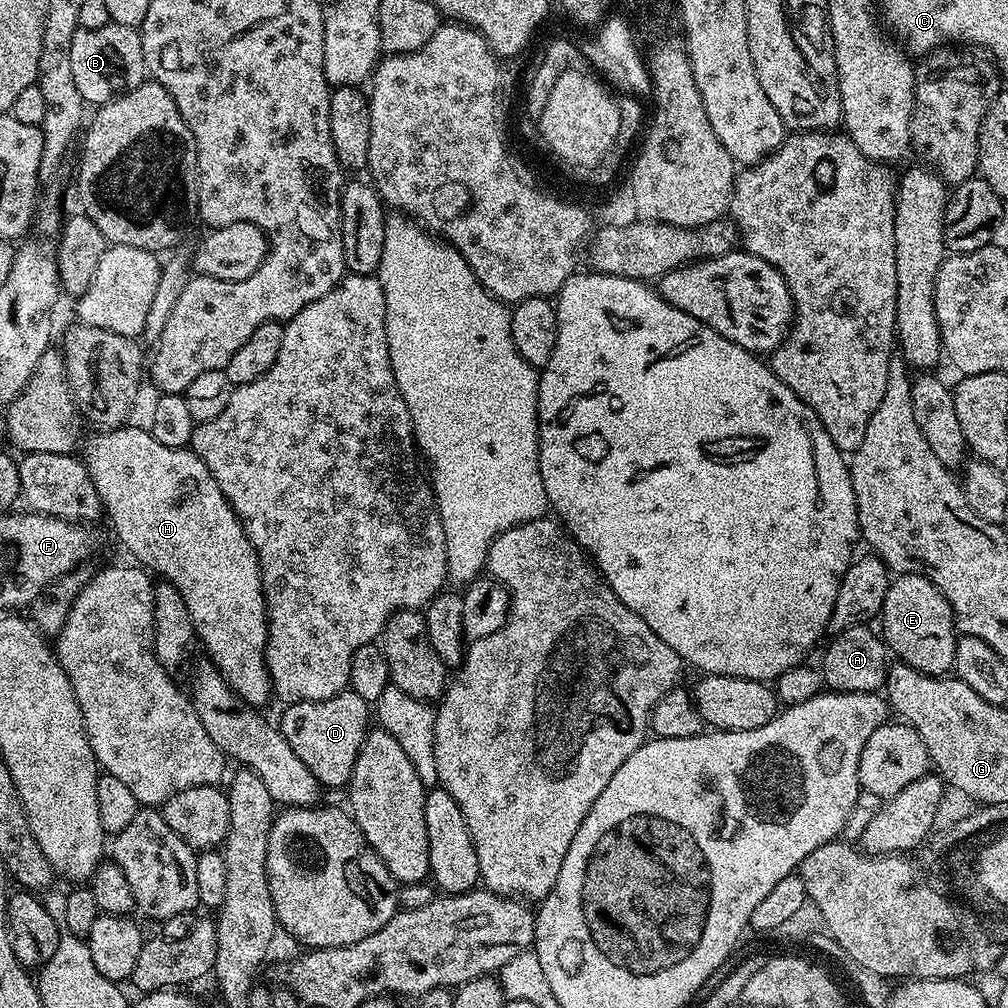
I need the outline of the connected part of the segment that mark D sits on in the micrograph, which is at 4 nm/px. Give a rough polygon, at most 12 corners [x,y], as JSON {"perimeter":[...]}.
{"perimeter":[[345,690],[289,704],[278,727],[325,789],[343,789],[370,731]]}

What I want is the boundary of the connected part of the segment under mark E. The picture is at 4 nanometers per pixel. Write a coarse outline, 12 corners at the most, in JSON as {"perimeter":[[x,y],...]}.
{"perimeter":[[917,572],[886,590],[882,639],[927,676],[953,671],[950,602]]}

